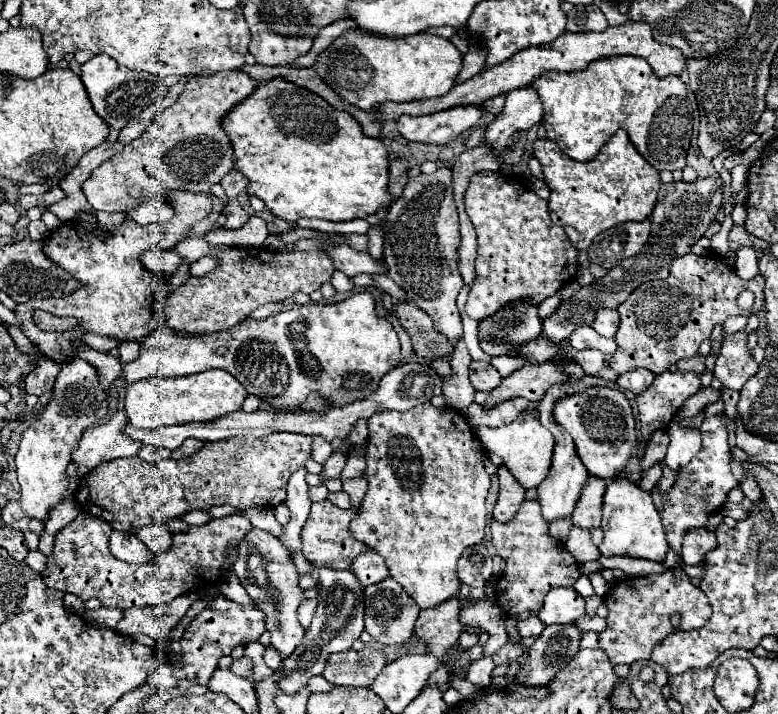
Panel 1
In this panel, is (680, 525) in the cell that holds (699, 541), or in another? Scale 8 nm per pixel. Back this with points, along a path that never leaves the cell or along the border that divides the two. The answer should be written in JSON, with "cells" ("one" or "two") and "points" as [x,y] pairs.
{"cells":"two","points":[[684,564],[682,559],[682,545],[684,537],[690,531],[696,531],[699,528],[706,528]]}

